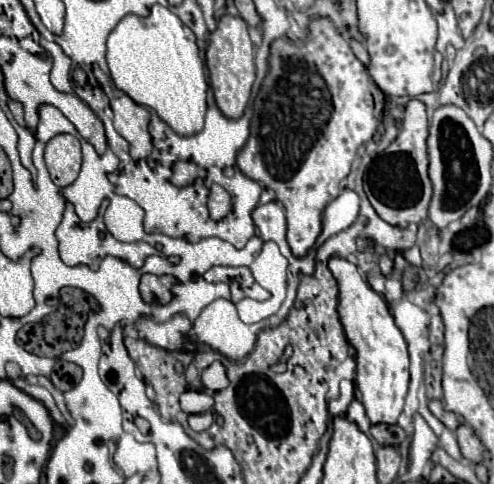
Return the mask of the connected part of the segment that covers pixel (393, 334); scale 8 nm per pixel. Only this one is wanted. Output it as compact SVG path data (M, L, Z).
M333 257L329 269L339 283L339 317L345 329L345 337L355 347L357 359L357 387L361 391L361 403L373 425L395 425L409 389L409 351L401 329L395 325L389 307L381 295L377 295L359 273L357 265L347 259Z

